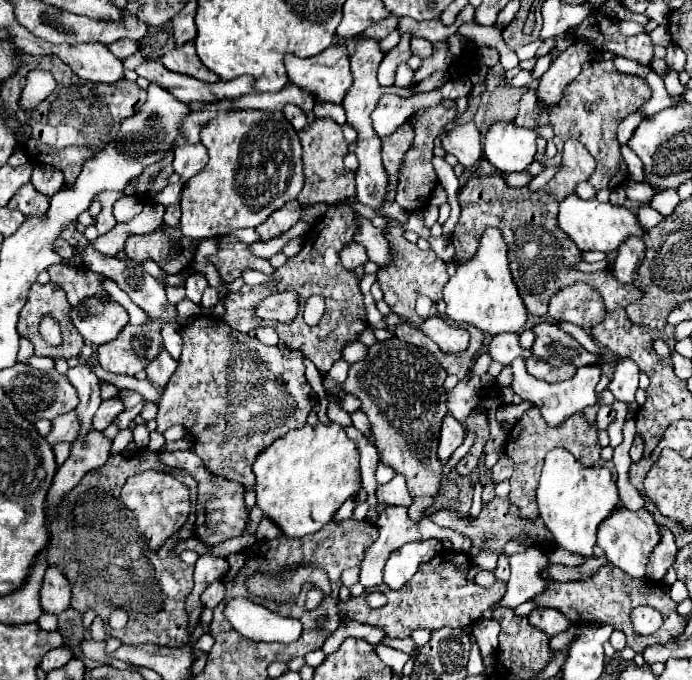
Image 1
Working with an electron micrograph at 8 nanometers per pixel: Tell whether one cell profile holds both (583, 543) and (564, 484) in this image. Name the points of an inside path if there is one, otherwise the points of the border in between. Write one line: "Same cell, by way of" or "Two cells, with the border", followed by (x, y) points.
Same cell, by way of (575, 514)

